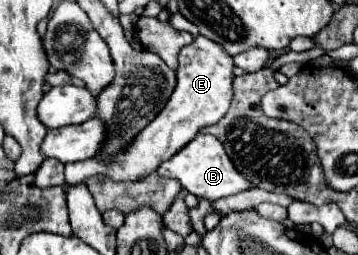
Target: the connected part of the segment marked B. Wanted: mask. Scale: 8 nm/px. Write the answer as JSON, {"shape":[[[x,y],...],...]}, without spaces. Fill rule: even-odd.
{"shape":[[[198,133],[182,151],[178,151],[172,159],[168,159],[166,163],[162,163],[158,167],[158,175],[164,175],[164,177],[172,177],[172,179],[178,179],[180,185],[196,195],[198,199],[206,199],[206,201],[216,201],[216,199],[222,199],[226,195],[236,195],[240,191],[246,191],[246,189],[252,189],[254,185],[244,179],[234,163],[228,159],[226,151],[224,151],[224,145],[214,137],[214,135],[202,135]]]}

